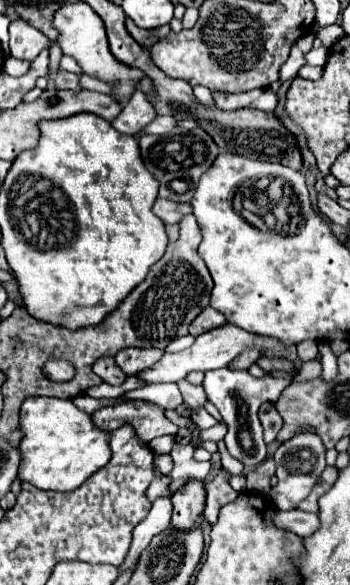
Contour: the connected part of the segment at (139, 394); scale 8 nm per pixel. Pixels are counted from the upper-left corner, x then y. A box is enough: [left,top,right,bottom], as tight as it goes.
[123,383,181,411]

